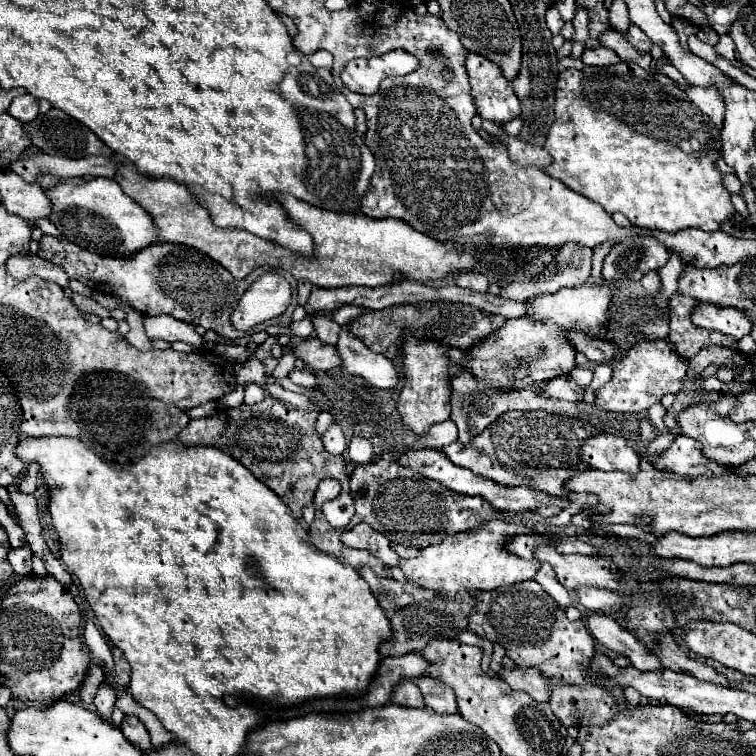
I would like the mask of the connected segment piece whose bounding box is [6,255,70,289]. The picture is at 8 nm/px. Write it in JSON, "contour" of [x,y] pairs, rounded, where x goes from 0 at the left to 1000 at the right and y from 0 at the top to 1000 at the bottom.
{"contour":[[[21,337],[21,340],[13,340],[8,345],[8,361],[19,369],[34,369],[34,366],[42,366],[42,364],[50,364],[50,366],[58,366],[74,377],[79,377],[82,382],[90,382],[90,364],[85,361],[85,356],[79,356],[77,351],[69,351],[66,345],[58,345],[53,343],[50,337]]]}

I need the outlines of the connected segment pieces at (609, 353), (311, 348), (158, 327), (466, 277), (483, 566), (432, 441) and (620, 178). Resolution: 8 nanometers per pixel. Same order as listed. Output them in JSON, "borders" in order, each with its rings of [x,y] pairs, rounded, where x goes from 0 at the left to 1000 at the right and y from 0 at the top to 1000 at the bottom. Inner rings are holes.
{"borders":[[[[751,438],[749,440],[751,451],[757,451],[757,456],[772,467],[780,478],[791,478],[791,480],[799,480],[799,478],[812,478],[817,472],[817,459],[804,454],[802,448],[783,448],[778,446],[775,440],[767,440],[767,438]]],[[[402,448],[394,456],[376,456],[373,467],[386,467],[392,475],[399,475],[415,491],[437,491],[450,485],[450,472],[442,456],[429,456],[421,448]]],[[[209,417],[209,419],[190,419],[190,435],[198,451],[217,448],[217,451],[243,451],[257,456],[259,462],[270,462],[270,448],[257,438],[254,430],[230,422],[228,417]]],[[[611,358],[603,364],[603,377],[640,388],[646,385],[646,366],[632,358]]],[[[648,689],[630,700],[622,708],[603,705],[590,710],[579,721],[569,721],[566,726],[556,729],[556,737],[532,739],[529,753],[534,755],[537,766],[550,776],[571,779],[577,790],[571,795],[542,800],[524,806],[519,813],[521,829],[521,848],[516,853],[516,866],[534,866],[545,861],[556,861],[561,851],[574,845],[606,845],[606,837],[619,832],[619,813],[630,803],[630,790],[624,782],[651,782],[656,776],[680,774],[696,766],[706,766],[709,755],[714,753],[712,742],[693,742],[664,729],[664,718],[685,705],[698,705],[701,700],[690,697],[688,692],[667,692],[667,689]]],[[[593,554],[587,560],[577,560],[577,562],[569,562],[566,573],[561,573],[561,578],[550,578],[556,586],[561,586],[561,591],[569,591],[569,594],[585,594],[595,586],[601,586],[606,581],[606,570],[603,570],[603,562]]],[[[820,81],[804,89],[775,86],[770,94],[746,91],[735,110],[733,149],[735,157],[720,189],[720,197],[733,213],[720,229],[796,271],[807,284],[820,279],[836,298],[878,308],[894,308],[910,300],[947,306],[955,292],[971,284],[966,255],[955,245],[955,229],[947,218],[955,202],[952,173],[902,118],[876,112],[836,81]]]]}

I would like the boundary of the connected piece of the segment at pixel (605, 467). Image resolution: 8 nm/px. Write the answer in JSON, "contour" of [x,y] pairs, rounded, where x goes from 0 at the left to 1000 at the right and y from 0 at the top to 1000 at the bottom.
{"contour":[[[794,573],[770,586],[767,607],[794,623],[828,623],[839,628],[844,623],[847,602],[825,578]]]}

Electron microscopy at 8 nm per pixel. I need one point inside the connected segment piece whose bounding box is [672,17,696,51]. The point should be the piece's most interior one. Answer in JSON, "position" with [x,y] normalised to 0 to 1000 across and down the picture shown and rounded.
{"position":[903,37]}

